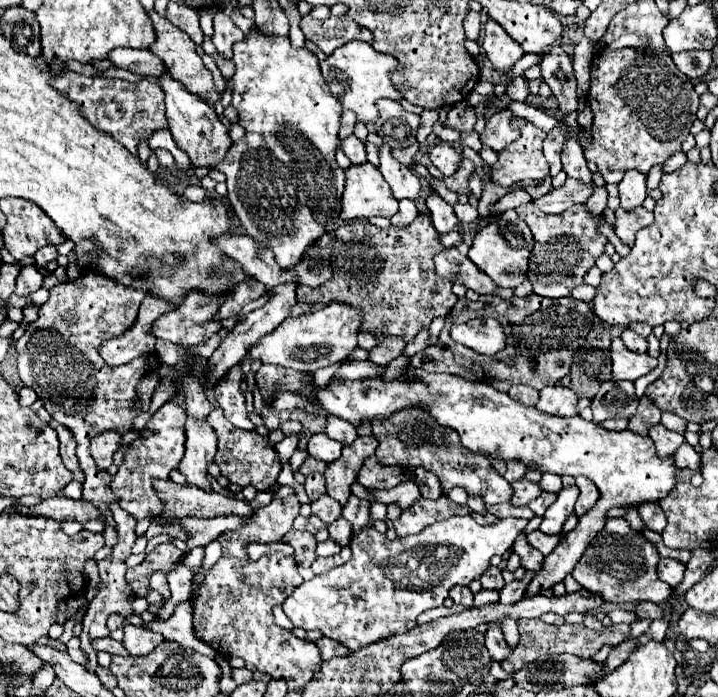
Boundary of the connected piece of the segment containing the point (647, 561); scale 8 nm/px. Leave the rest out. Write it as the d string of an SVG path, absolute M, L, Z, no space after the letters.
M623 517L607 519L605 529L593 539L587 551L603 553L585 553L573 571L573 579L587 591L601 595L609 603L627 603L627 601L651 601L665 603L671 595L671 587L657 577L659 553L653 543L643 535L637 535Z

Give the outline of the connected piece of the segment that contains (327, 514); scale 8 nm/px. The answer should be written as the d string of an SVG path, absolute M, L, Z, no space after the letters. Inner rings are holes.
M327 493L321 495L321 499L313 501L311 509L313 509L313 515L317 515L327 525L331 525L341 515L341 505L335 499L331 499Z

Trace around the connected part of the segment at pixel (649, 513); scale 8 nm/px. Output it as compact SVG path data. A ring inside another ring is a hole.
M643 503L639 507L639 515L641 515L643 523L647 525L647 529L651 529L655 533L661 533L665 529L667 519L665 519L665 513L661 511L659 503Z

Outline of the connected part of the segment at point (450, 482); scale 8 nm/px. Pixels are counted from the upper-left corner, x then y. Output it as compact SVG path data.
M405 409L391 419L379 419L373 423L373 435L379 441L377 461L381 465L401 465L401 467L423 467L435 473L443 485L443 493L453 487L463 487L467 495L477 495L485 501L485 505L507 503L513 495L511 483L501 477L489 463L485 455L475 455L465 449L455 431L443 431L435 427L433 421L419 409Z

